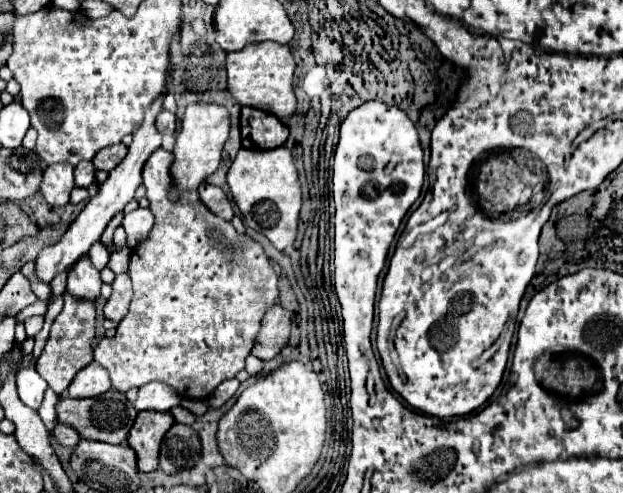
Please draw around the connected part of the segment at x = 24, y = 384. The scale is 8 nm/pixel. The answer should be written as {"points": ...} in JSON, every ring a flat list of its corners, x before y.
{"points":[[21,368,17,374,17,390,19,390,19,398,33,410,37,410,43,402,45,390,47,390,47,382,37,374,35,368]]}

